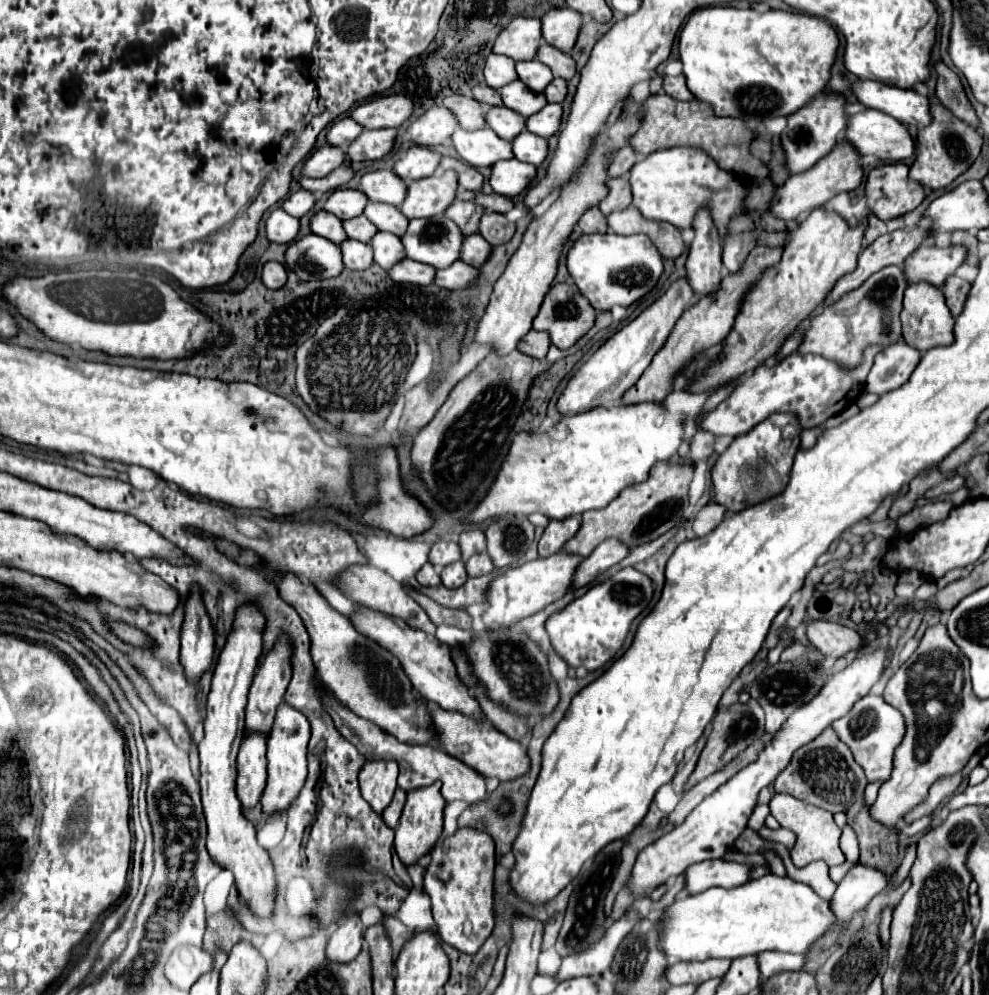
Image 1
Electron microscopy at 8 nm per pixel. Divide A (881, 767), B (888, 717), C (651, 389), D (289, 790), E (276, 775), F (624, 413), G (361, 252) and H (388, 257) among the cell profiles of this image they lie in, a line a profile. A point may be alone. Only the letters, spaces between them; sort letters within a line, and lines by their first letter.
A B
C
D E
F
G
H

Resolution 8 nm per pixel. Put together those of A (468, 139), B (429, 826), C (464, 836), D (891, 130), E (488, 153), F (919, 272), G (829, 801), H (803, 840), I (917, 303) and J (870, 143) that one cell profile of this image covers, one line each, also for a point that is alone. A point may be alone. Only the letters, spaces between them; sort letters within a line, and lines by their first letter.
A E
B
C
D J
F
G
H
I

